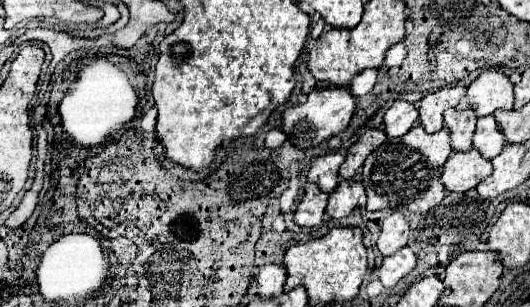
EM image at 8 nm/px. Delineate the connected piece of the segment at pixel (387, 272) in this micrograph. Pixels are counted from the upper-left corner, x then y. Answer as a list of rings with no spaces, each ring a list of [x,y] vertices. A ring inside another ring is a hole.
[[[410,246],[400,248],[396,254],[384,258],[382,266],[380,266],[380,282],[384,284],[384,288],[392,288],[396,286],[412,268],[416,266],[416,254],[412,252]]]

